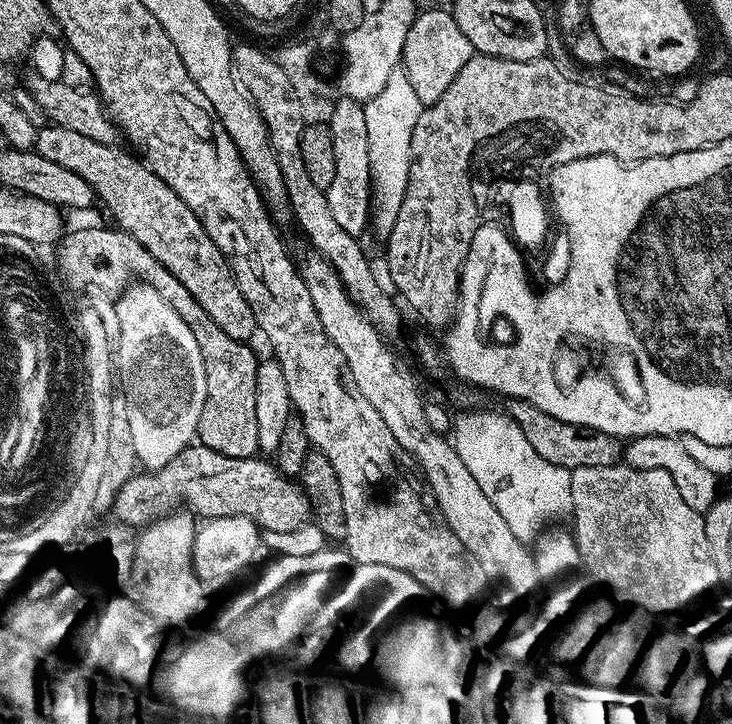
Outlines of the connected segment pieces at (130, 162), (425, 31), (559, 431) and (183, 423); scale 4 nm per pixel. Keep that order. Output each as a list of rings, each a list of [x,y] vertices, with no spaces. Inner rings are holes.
[[[51,122],[37,131],[34,151],[86,178],[96,191],[99,203],[104,203],[109,214],[117,220],[113,221],[120,231],[130,233],[139,244],[146,246],[146,250],[150,250],[150,254],[154,254],[154,258],[162,262],[194,298],[198,298],[198,306],[202,306],[230,338],[248,342],[253,339],[252,335],[257,335],[254,310],[250,310],[250,302],[246,302],[242,290],[238,290],[228,260],[218,246],[214,246],[194,210],[190,210],[190,206],[186,206],[186,202],[182,202],[182,198],[178,198],[178,194],[174,194],[174,190],[170,190],[139,155],[123,152],[116,144],[94,142],[94,138],[78,134],[78,130],[66,130],[66,126]]]
[[[447,7],[432,8],[429,12],[421,11],[410,26],[410,34],[406,34],[406,46],[402,46],[402,71],[410,78],[410,86],[414,86],[414,94],[418,94],[418,102],[427,106],[438,102],[442,94],[446,94],[446,86],[458,78],[458,70],[470,62],[473,55],[470,38],[462,34],[458,22],[454,22],[451,11]]]
[[[512,400],[510,406],[512,420],[518,422],[522,434],[526,434],[526,442],[530,442],[530,446],[534,446],[534,450],[538,450],[546,462],[569,470],[578,466],[610,466],[621,463],[621,437],[562,422],[562,418],[554,418],[554,414],[546,414],[546,410],[538,410],[538,406],[525,400]]]
[[[133,282],[114,301],[122,330],[114,352],[118,392],[126,402],[137,461],[145,469],[157,470],[197,439],[198,418],[202,418],[202,406],[206,402],[206,366],[202,362],[202,350],[198,350],[198,342],[194,342],[190,326],[186,326],[186,322],[174,314],[174,306],[170,306],[170,302],[166,302],[166,298],[162,298],[162,294],[158,294],[158,290],[149,284]]]

